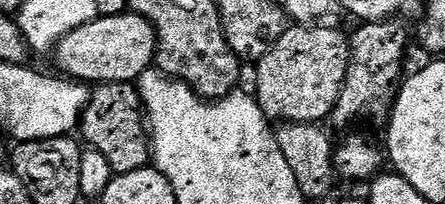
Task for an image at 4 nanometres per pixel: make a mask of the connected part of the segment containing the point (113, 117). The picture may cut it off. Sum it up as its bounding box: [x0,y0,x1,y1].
[79,84,151,174]

